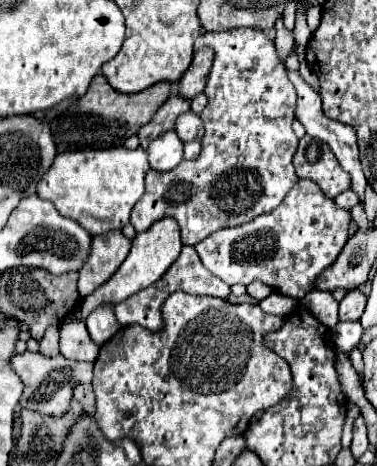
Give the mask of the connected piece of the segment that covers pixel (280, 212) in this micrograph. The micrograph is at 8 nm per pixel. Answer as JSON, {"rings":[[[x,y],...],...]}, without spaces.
{"rings":[[[300,179],[270,215],[260,215],[240,227],[216,231],[196,243],[194,249],[204,267],[228,285],[248,285],[258,279],[282,295],[302,299],[314,289],[314,279],[340,255],[348,241],[348,225],[348,211],[326,199],[314,181]]]}

